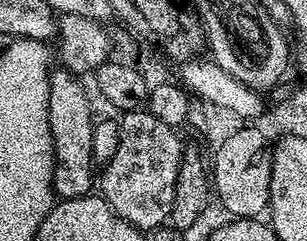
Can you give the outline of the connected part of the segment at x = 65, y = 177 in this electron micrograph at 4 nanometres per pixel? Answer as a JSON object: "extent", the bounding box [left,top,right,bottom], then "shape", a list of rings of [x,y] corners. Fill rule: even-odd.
{"extent":[48,70,96,200],"shape":[[[67,70],[53,71],[50,76],[48,121],[52,135],[52,191],[60,200],[73,200],[89,195],[92,188],[92,143],[96,120],[92,116],[92,100],[79,84],[77,77]]]}

